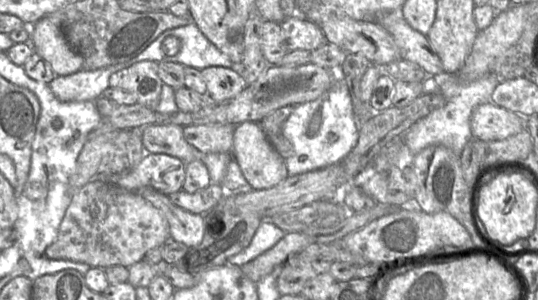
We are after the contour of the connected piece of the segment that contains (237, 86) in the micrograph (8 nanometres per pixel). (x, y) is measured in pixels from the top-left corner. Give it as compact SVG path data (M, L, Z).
M211 66L201 70L207 94L216 103L226 102L242 92L245 82L237 69Z

